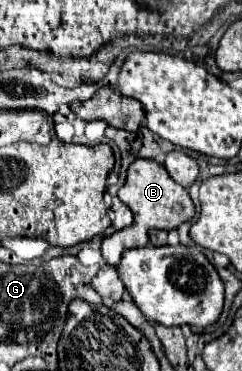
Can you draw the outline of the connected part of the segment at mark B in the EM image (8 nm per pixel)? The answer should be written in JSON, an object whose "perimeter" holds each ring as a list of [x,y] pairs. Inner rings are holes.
{"perimeter":[[[137,159],[137,161],[131,163],[131,167],[127,171],[127,181],[119,189],[119,199],[133,211],[135,219],[133,219],[131,226],[116,231],[102,240],[103,259],[109,265],[119,265],[119,261],[123,257],[123,251],[147,245],[149,242],[149,229],[173,231],[181,223],[189,221],[195,215],[195,205],[193,205],[193,201],[189,197],[189,191],[185,187],[181,187],[179,183],[175,183],[169,177],[167,169],[163,165],[159,165],[157,161],[153,161],[153,159]],[[130,230],[133,230],[131,236]]]}

